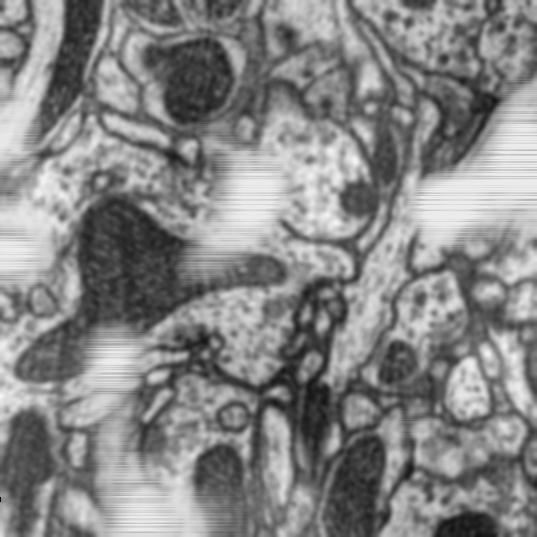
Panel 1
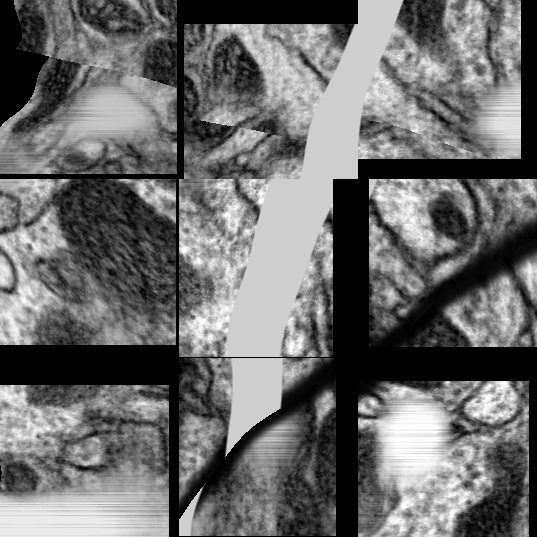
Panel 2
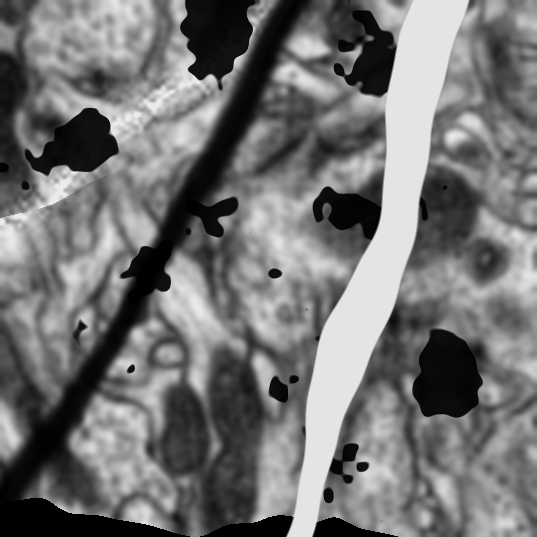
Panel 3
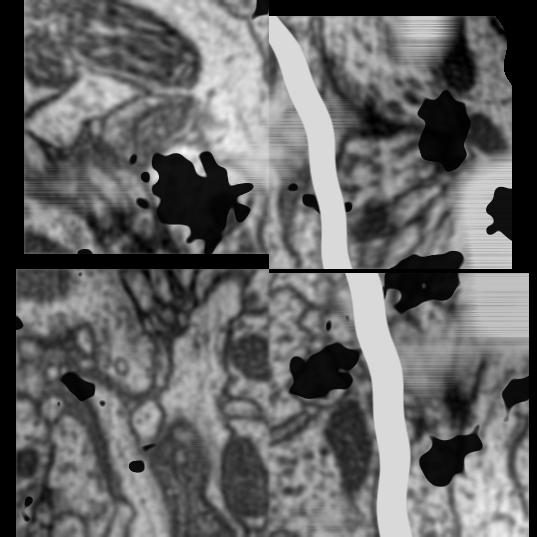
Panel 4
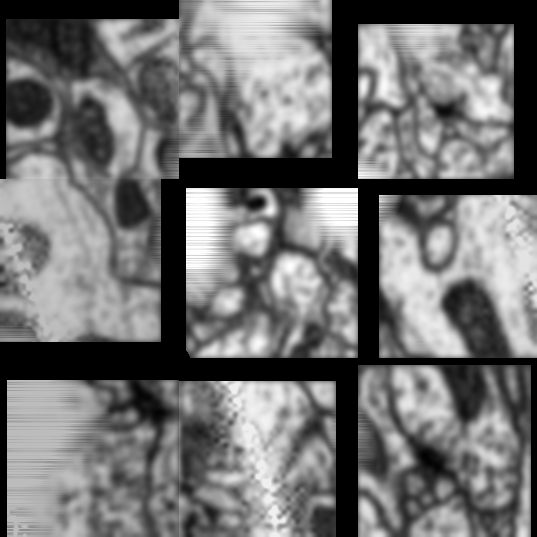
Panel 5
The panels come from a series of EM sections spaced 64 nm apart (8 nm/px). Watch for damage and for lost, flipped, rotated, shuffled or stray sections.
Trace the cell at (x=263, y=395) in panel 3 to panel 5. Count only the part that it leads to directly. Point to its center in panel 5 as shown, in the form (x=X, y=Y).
(x=439, y=244)

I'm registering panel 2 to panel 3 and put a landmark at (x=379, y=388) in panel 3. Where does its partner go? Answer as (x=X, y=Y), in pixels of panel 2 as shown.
(x=197, y=424)

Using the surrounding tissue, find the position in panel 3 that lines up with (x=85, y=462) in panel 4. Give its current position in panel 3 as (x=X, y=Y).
(x=371, y=439)

